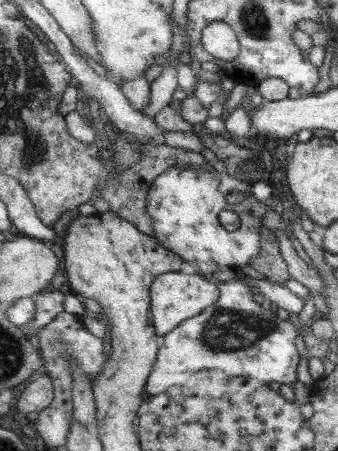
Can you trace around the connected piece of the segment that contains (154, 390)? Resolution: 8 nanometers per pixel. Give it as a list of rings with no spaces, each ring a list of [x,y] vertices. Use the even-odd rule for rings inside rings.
[[[239,279],[225,282],[217,280],[217,290],[220,291],[220,298],[217,298],[217,301],[195,317],[181,321],[175,329],[162,336],[158,360],[153,365],[153,371],[145,383],[145,392],[151,396],[164,393],[173,386],[185,386],[187,380],[193,378],[193,374],[201,374],[201,372],[221,372],[223,378],[245,378],[249,382],[255,379],[262,384],[277,382],[277,384],[290,386],[291,383],[297,381],[295,373],[298,361],[295,350],[296,323],[280,320],[266,309],[261,318],[261,306],[253,302],[249,286]]]

